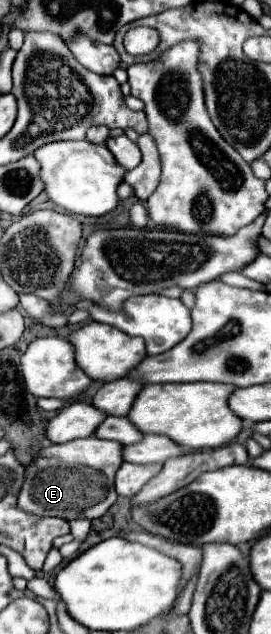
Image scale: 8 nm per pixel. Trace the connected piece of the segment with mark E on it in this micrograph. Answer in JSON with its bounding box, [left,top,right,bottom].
[17,437,123,521]

